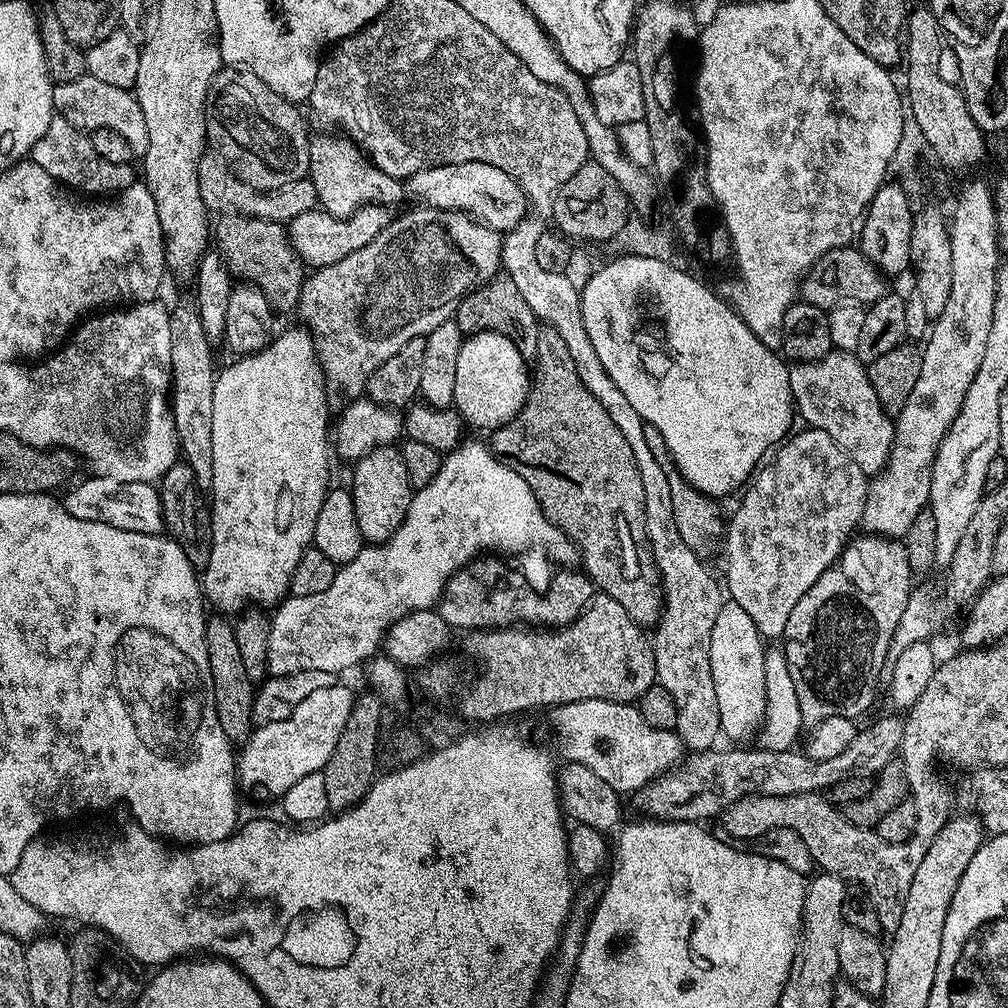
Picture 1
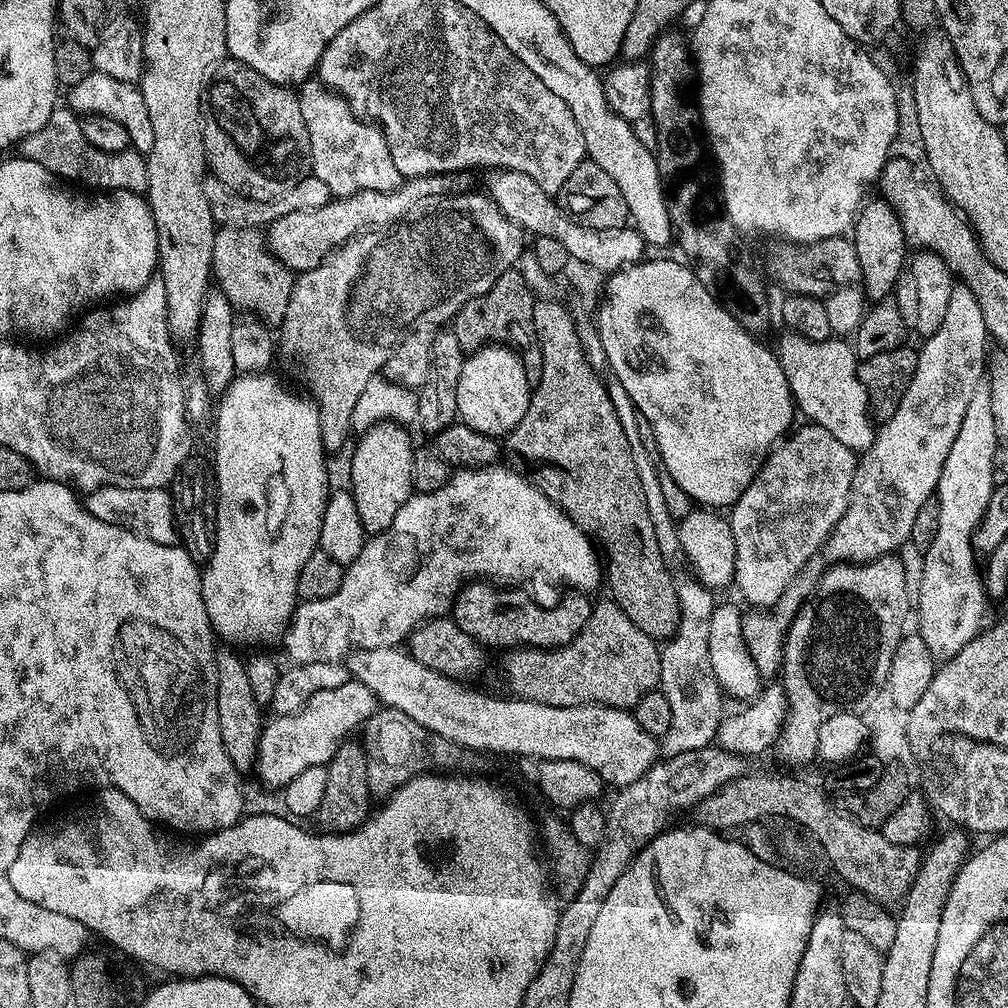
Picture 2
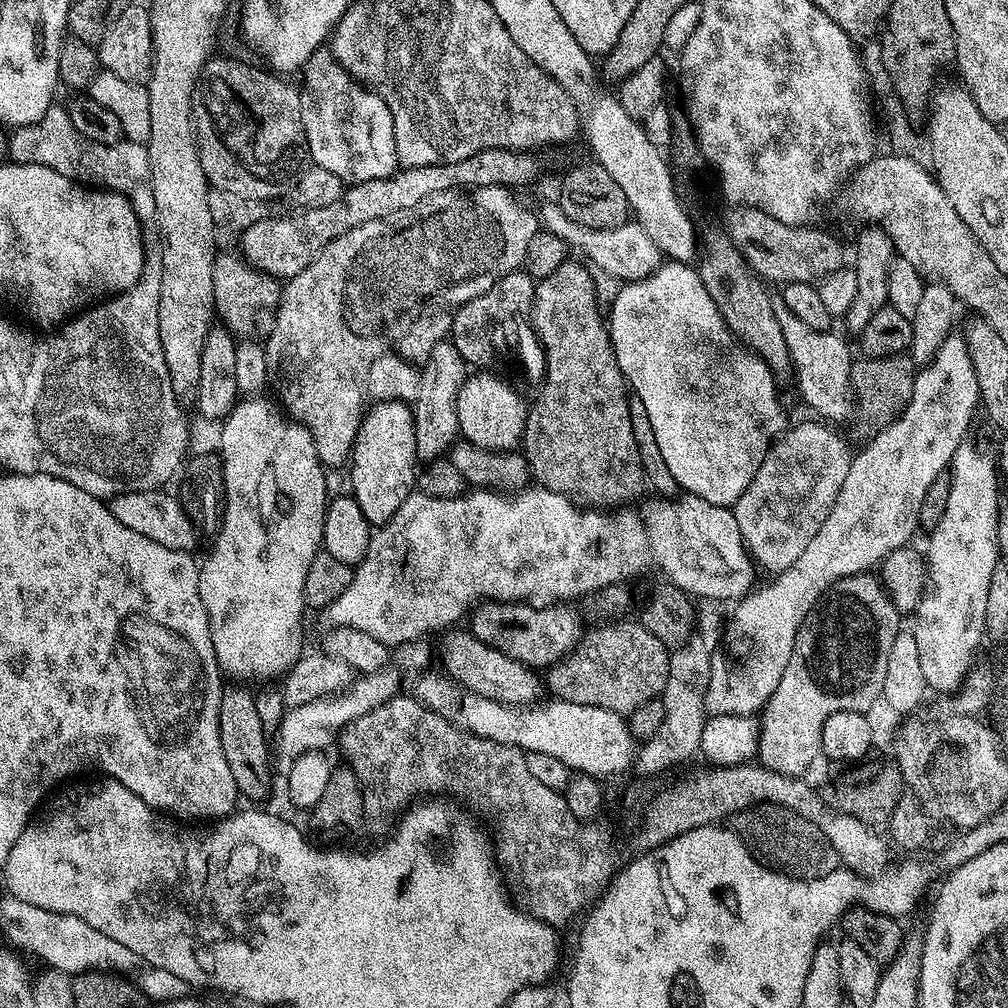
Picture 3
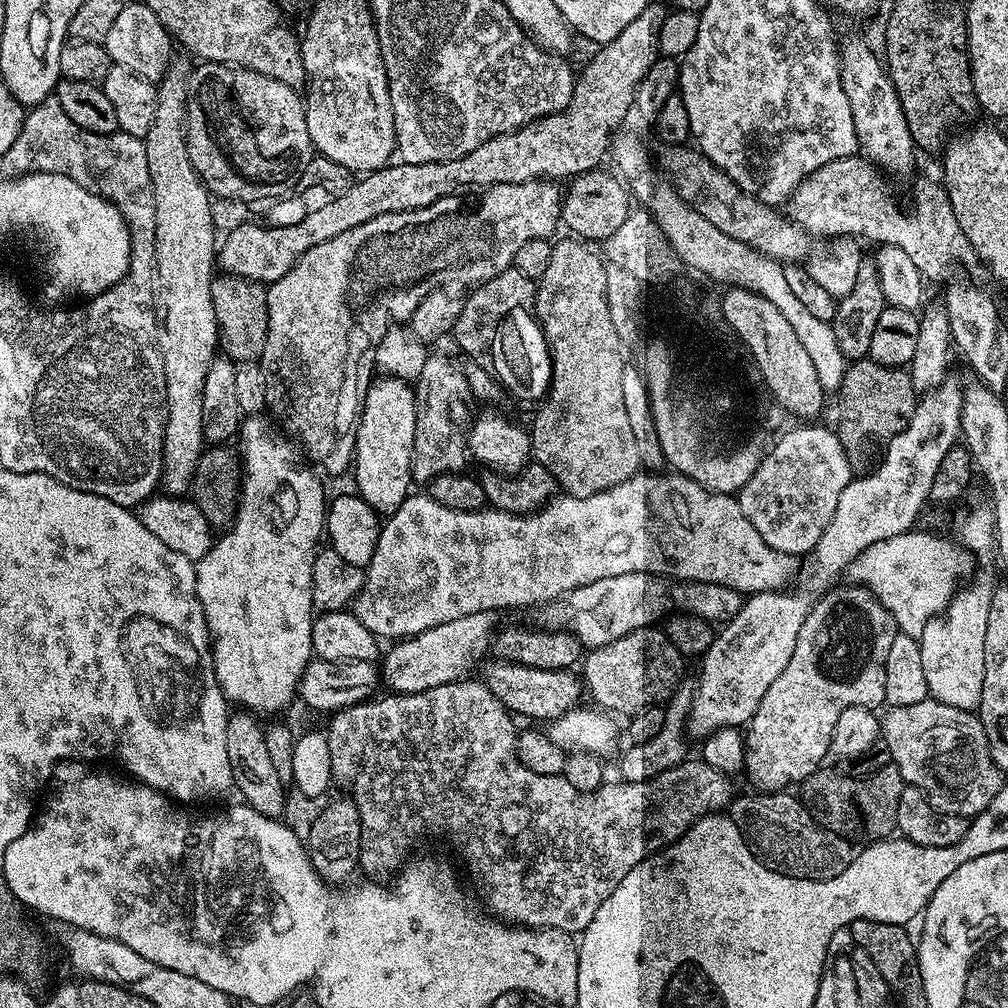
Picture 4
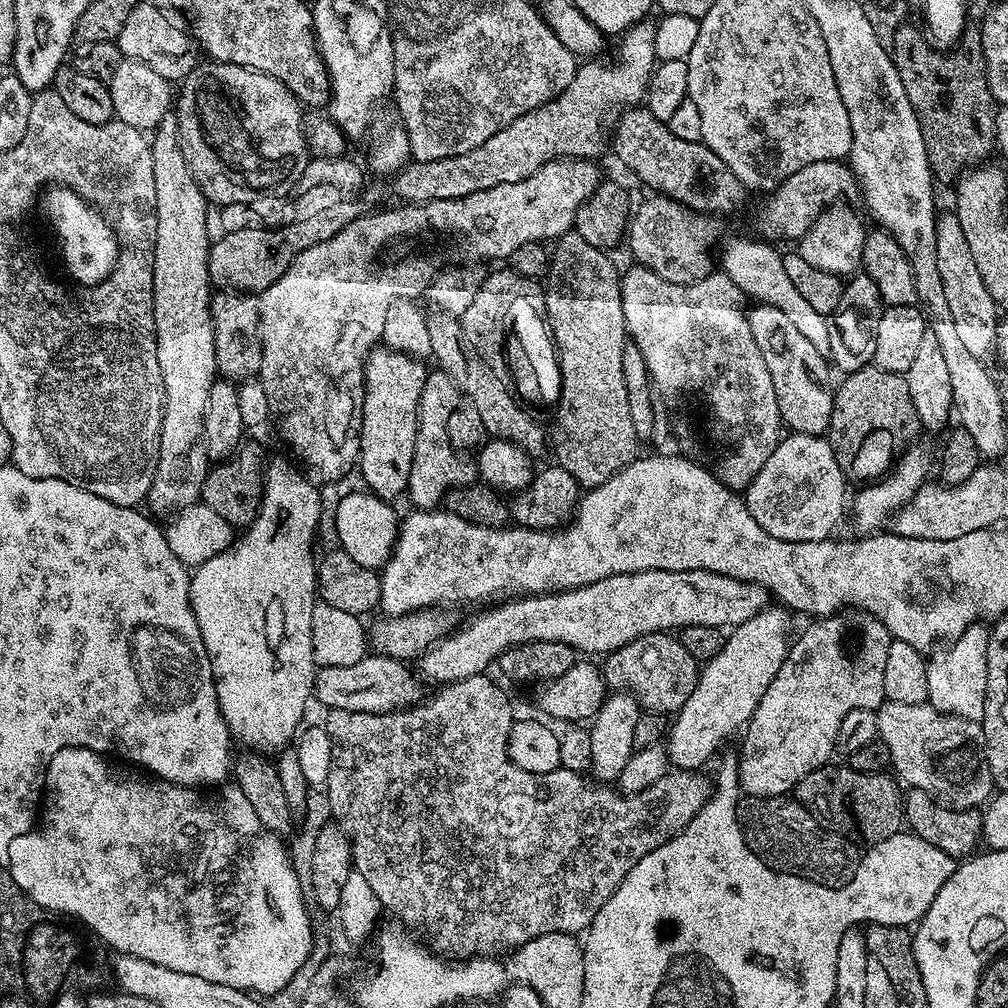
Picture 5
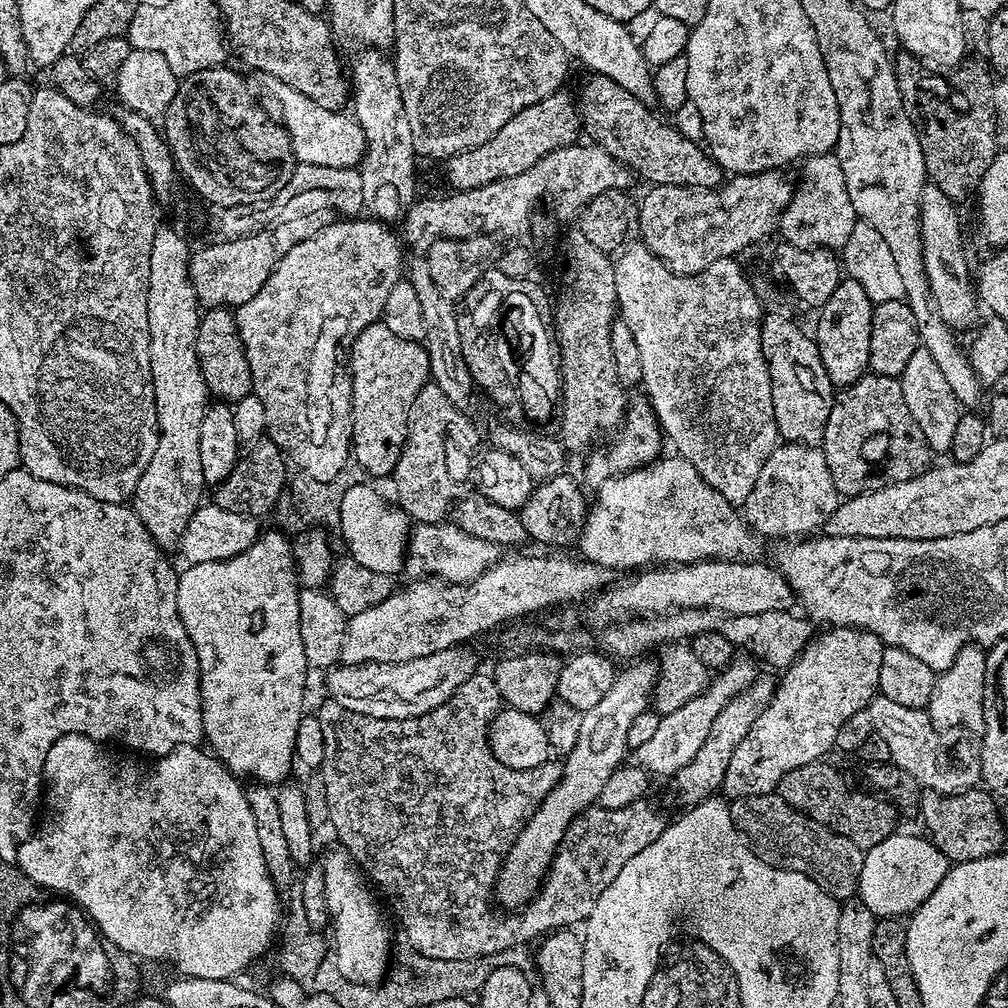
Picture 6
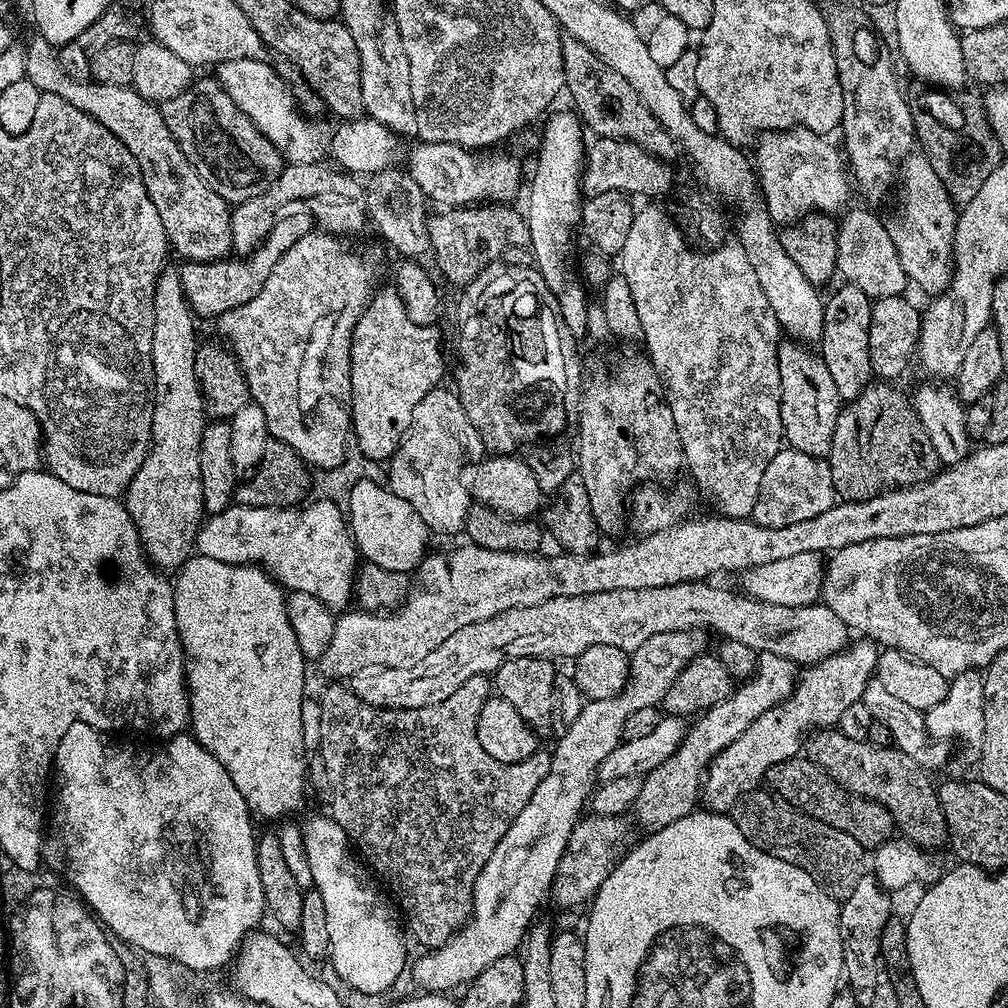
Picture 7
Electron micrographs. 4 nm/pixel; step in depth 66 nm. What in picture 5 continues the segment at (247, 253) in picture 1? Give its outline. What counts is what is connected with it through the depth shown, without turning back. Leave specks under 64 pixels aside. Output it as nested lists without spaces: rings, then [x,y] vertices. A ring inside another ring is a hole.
[[[216,290],[212,293],[212,326],[217,373],[225,380],[251,380],[262,366],[260,341],[260,302],[255,295],[235,290]]]

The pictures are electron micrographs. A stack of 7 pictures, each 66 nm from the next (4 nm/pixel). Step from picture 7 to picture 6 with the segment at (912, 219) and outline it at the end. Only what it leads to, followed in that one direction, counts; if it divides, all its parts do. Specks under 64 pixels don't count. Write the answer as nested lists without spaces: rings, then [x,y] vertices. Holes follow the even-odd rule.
[[[935,186],[925,187],[922,209],[922,231],[924,234],[924,261],[932,296],[936,299],[942,318],[953,329],[968,328],[977,323],[976,315],[982,308],[978,299],[978,288],[974,283],[974,272],[968,269],[968,252],[964,249],[964,228],[960,225],[957,205],[948,195]]]

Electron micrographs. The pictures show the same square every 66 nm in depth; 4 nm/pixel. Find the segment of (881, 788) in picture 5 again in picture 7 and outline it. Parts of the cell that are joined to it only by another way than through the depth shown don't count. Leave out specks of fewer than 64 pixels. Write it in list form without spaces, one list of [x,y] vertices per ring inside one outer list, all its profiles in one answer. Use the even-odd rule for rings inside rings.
[[[800,759],[787,760],[768,771],[766,784],[775,795],[781,796],[783,800],[790,802],[790,806],[802,810],[810,818],[826,822],[826,826],[834,826],[834,830],[842,830],[842,834],[850,834],[850,838],[854,838],[854,842],[858,842],[866,850],[879,850],[893,839],[894,825],[886,806],[846,791],[815,760]]]

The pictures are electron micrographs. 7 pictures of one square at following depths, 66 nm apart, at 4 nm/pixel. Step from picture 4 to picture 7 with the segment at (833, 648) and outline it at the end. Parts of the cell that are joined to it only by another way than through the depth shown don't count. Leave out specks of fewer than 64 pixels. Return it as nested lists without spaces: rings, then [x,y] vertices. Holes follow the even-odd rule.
[[[860,638],[840,652],[805,667],[788,699],[775,704],[757,718],[726,750],[722,750],[708,765],[708,775],[702,785],[702,800],[707,811],[731,813],[732,807],[748,792],[757,791],[765,783],[768,771],[793,759],[811,728],[828,730],[839,725],[842,714],[850,706],[861,703],[864,691],[876,674],[880,652],[875,643]]]

